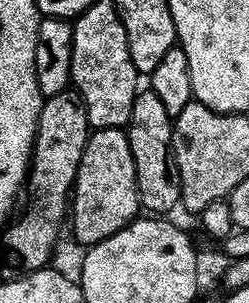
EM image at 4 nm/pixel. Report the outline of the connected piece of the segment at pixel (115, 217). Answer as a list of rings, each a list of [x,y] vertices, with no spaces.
[[[93,129],[89,134],[83,159],[71,194],[71,225],[73,237],[81,247],[97,245],[115,235],[115,231],[134,220],[139,213],[135,159],[125,129]]]

